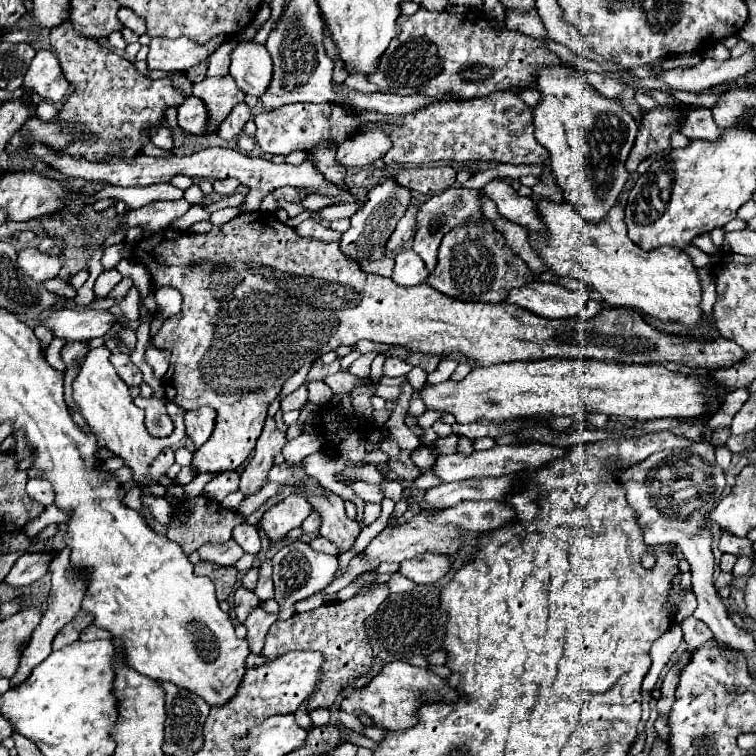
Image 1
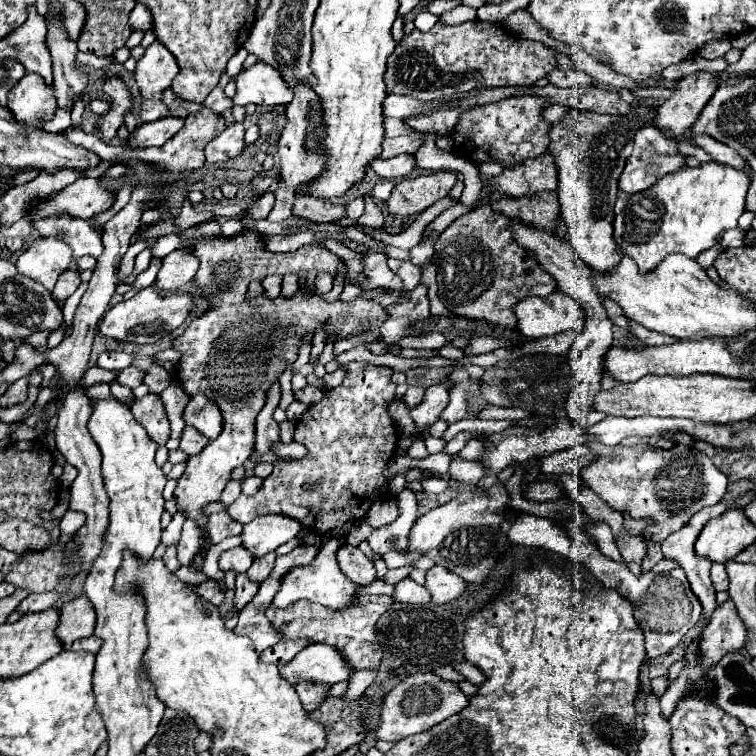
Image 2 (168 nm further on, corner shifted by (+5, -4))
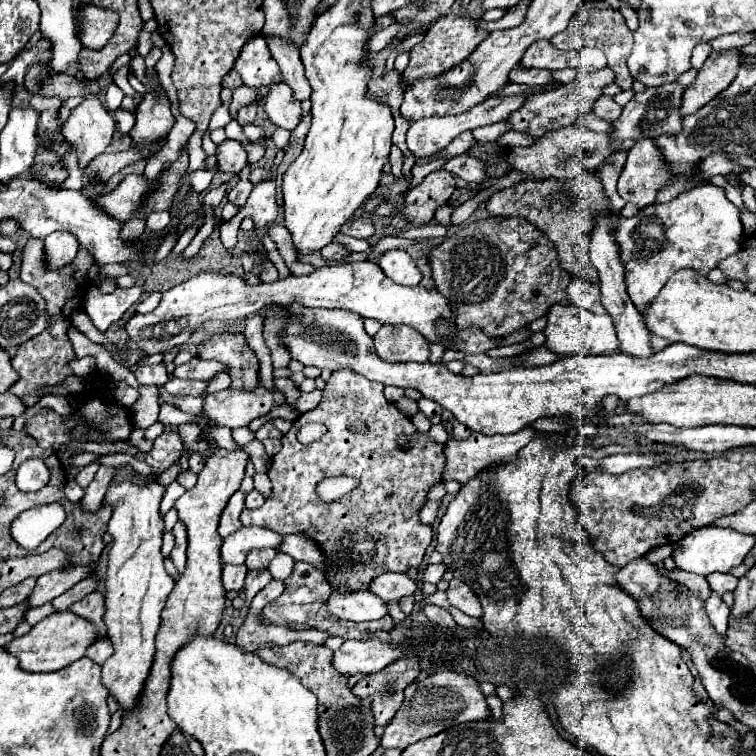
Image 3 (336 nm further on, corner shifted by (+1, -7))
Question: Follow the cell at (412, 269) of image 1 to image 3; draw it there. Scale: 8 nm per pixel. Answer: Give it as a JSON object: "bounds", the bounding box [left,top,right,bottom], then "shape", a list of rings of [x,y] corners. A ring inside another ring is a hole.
{"bounds":[378,250,422,286],"shape":[[[404,250],[384,252],[378,260],[378,266],[384,270],[388,278],[392,278],[396,284],[402,284],[402,286],[418,286],[422,280],[422,274],[416,268],[416,262]]]}

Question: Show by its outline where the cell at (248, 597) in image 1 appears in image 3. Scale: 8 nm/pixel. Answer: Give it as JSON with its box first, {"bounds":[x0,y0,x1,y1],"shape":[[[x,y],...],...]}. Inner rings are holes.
{"bounds":[244,570,272,602],"shape":[[[268,570],[266,572],[248,572],[246,584],[244,584],[244,596],[246,596],[246,600],[250,602],[270,580],[272,580],[272,574]]]}

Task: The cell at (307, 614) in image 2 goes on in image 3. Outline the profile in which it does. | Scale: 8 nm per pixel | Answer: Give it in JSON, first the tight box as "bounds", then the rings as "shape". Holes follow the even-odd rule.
{"bounds":[262,562,394,640],"shape":[[[296,562],[292,574],[286,578],[286,590],[280,598],[276,598],[274,602],[266,604],[262,614],[270,624],[276,626],[292,626],[292,624],[308,624],[312,630],[322,630],[328,632],[330,636],[340,636],[340,638],[352,638],[352,640],[370,640],[376,638],[378,630],[384,632],[392,632],[394,628],[394,618],[390,614],[386,614],[380,620],[372,620],[372,622],[344,622],[344,620],[336,620],[334,616],[330,616],[324,608],[324,596],[328,596],[330,592],[330,584],[324,578],[324,572],[316,570],[314,566],[306,564],[306,562]]]}

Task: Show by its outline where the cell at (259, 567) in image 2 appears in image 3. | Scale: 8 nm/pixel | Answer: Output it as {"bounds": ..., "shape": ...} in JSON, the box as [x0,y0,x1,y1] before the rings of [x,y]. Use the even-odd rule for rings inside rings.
{"bounds":[246,548,276,570],"shape":[[[262,548],[262,550],[252,550],[246,558],[246,566],[250,570],[266,570],[270,560],[276,556],[276,550],[272,548]]]}

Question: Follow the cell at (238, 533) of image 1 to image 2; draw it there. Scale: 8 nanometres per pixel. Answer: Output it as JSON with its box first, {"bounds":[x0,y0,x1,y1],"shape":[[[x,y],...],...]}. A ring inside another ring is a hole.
{"bounds":[220,547,252,573],"shape":[[[234,547],[220,555],[220,569],[222,571],[234,571],[234,573],[246,573],[252,565],[252,555],[248,555],[246,549]]]}

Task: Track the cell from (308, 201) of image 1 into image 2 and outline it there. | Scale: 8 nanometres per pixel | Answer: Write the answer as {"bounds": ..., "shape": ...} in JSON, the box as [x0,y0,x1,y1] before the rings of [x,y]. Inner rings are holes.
{"bounds":[346,197,365,223],"shape":[[[358,197],[354,199],[354,201],[350,201],[348,205],[346,205],[346,211],[348,211],[348,217],[356,223],[358,221],[358,217],[362,217],[364,215],[365,203],[362,197]]]}

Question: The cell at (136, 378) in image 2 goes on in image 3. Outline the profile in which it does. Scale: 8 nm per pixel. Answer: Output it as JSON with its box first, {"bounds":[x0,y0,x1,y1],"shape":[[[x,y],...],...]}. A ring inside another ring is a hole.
{"bounds":[136,364,168,386],"shape":[[[164,364],[156,366],[140,366],[136,370],[136,380],[146,386],[164,386],[168,382],[168,372]]]}

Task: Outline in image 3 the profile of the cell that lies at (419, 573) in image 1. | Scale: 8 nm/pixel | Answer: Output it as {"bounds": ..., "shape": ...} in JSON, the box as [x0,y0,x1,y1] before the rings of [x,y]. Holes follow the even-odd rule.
{"bounds":[446,580,482,618],"shape":[[[450,580],[446,596],[450,600],[450,604],[458,610],[462,610],[464,614],[472,616],[472,618],[480,618],[482,616],[482,606],[476,598],[476,594],[462,582],[462,580]]]}

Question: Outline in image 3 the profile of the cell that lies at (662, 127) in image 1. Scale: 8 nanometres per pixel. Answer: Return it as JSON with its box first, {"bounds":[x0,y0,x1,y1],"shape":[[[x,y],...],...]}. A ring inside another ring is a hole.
{"bounds":[680,48,740,116],"shape":[[[730,48],[726,52],[712,50],[704,66],[700,68],[696,82],[684,90],[680,114],[690,116],[698,112],[702,104],[708,104],[708,100],[720,94],[736,78],[738,68],[740,68],[738,48]]]}

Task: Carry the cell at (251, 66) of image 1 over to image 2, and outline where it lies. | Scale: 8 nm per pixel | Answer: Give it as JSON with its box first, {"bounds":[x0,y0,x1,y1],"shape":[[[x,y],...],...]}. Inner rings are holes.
{"bounds":[234,61,292,109],"shape":[[[258,61],[254,67],[240,71],[236,77],[236,97],[234,105],[260,105],[266,109],[274,109],[280,105],[288,105],[292,101],[292,89],[280,77],[280,73],[268,65]]]}

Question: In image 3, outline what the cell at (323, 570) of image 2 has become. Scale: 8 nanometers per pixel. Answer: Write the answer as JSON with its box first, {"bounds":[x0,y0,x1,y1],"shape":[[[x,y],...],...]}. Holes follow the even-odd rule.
{"bounds":[324,588,388,622],"shape":[[[332,588],[324,606],[332,616],[340,620],[352,620],[352,622],[378,620],[384,614],[388,614],[386,602],[368,590],[356,590],[356,592],[342,590],[340,592],[338,588]]]}

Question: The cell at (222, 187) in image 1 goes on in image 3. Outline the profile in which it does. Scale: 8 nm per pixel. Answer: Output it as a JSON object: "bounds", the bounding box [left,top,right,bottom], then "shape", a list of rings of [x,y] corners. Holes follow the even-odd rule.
{"bounds":[228,163,252,206],"shape":[[[248,163],[238,174],[239,180],[236,182],[236,186],[232,186],[230,190],[228,190],[228,200],[232,202],[232,204],[236,204],[236,206],[244,206],[246,204],[246,198],[248,198],[248,194],[250,194],[250,190],[252,190],[252,182],[248,179],[248,176],[251,172],[250,169],[251,163]]]}

